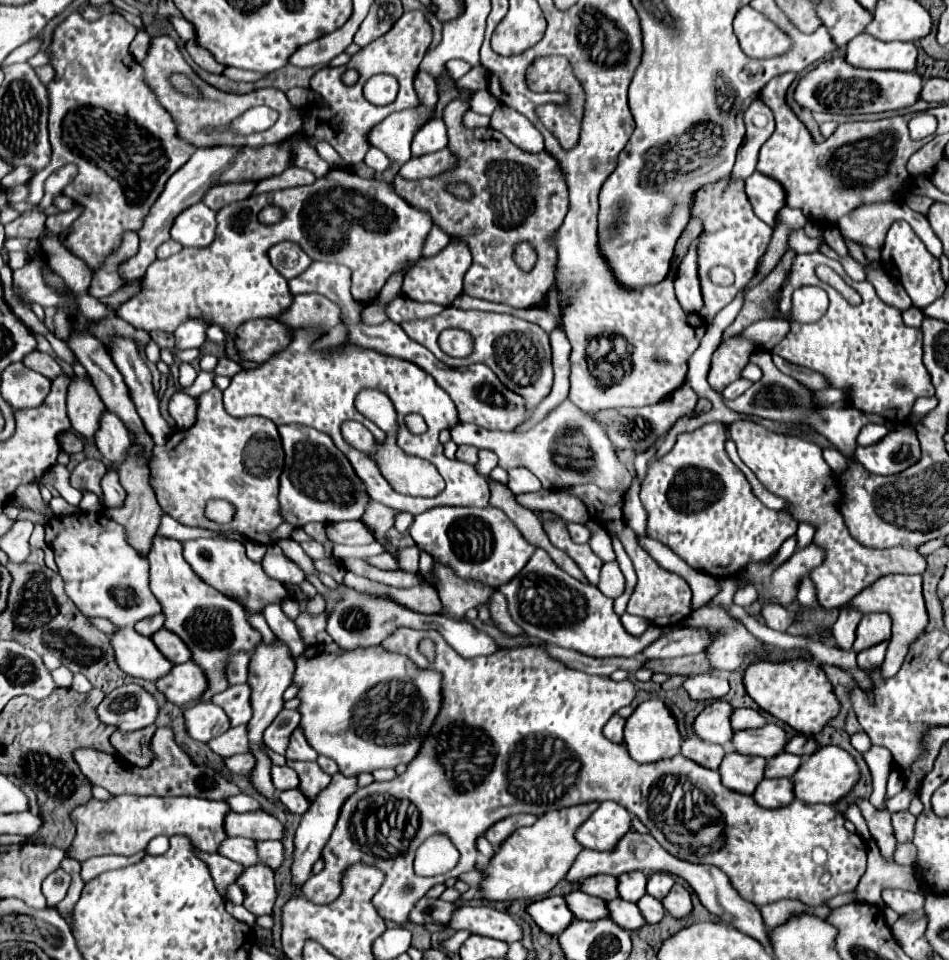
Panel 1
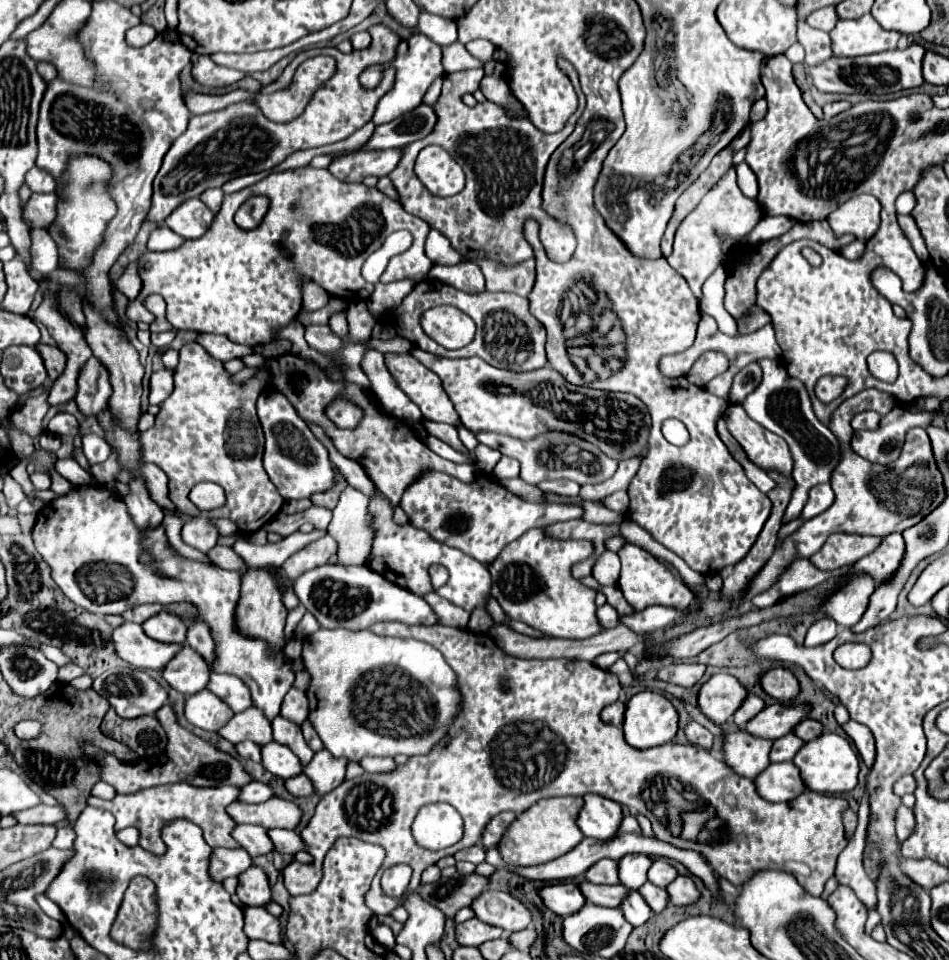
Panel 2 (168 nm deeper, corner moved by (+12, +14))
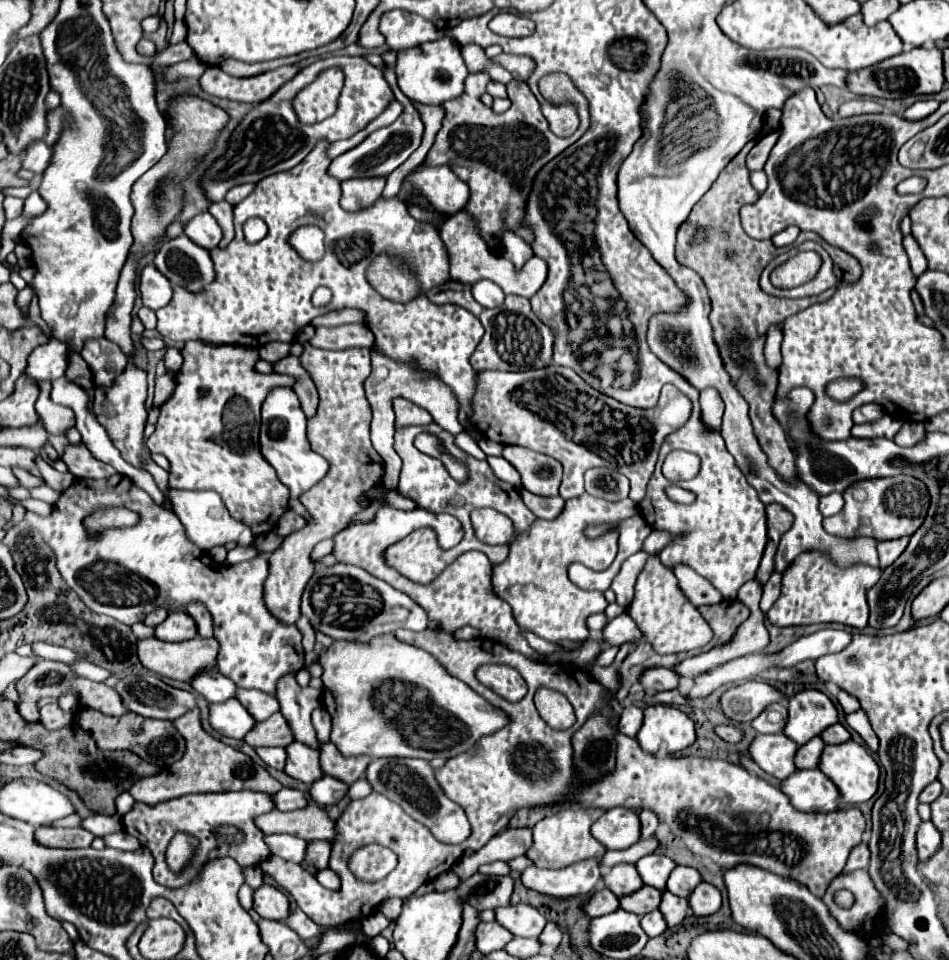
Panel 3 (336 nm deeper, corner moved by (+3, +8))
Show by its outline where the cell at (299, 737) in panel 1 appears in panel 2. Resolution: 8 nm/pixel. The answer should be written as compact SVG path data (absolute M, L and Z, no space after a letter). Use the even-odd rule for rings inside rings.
M289 689L289 693L285 695L285 701L281 705L281 717L285 717L287 721L295 723L295 725L303 725L307 721L307 697L303 691L299 689Z

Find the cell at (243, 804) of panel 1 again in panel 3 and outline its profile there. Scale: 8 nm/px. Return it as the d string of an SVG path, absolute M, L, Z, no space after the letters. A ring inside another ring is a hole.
M282 789L274 795L274 803L276 803L276 809L282 809L282 811L292 811L292 809L302 809L308 805L308 797L306 793L298 791L298 789Z

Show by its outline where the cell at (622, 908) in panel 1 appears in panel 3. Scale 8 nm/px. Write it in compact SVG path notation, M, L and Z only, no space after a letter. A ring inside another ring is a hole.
M652 911L650 915L644 915L640 923L648 937L658 937L658 935L662 935L662 931L666 931L666 921L660 911Z

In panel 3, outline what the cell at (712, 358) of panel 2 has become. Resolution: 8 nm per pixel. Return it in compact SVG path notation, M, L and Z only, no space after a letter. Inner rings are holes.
M714 389L700 391L700 415L702 415L702 423L710 431L718 431L720 429L722 411L724 411L724 403L722 403L718 391L714 391Z

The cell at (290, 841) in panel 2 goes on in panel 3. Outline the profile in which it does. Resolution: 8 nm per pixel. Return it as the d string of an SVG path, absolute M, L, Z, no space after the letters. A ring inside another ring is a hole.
M308 843L304 865L314 869L328 869L330 851L332 851L332 843Z

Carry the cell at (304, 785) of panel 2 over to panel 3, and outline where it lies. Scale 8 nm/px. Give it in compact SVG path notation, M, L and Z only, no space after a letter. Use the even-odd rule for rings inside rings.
M326 775L324 779L318 779L318 781L310 787L310 797L312 797L316 803L322 803L322 805L338 803L340 799L346 797L348 789L350 789L350 785L346 785L344 781Z

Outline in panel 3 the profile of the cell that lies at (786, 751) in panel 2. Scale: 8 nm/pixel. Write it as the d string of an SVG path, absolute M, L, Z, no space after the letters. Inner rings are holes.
M822 737L810 739L810 743L806 743L798 749L796 767L798 769L818 769L818 761L820 761L824 747L826 747L826 743L822 741Z

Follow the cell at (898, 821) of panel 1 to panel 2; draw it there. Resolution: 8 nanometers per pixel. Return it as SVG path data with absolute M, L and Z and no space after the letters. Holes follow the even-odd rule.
M901 805L895 813L895 831L897 831L897 839L899 841L905 841L909 837L909 833L913 831L913 825L915 825L915 817L913 817L913 811L905 805Z

